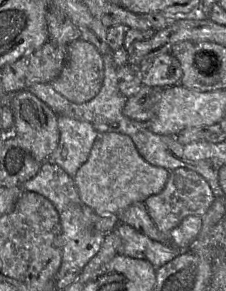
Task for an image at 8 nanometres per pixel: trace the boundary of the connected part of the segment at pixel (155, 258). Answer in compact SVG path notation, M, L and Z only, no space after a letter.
M119 223L114 229L114 233L119 235L122 240L118 255L146 260L155 270L183 252L171 242L154 241L127 224Z

